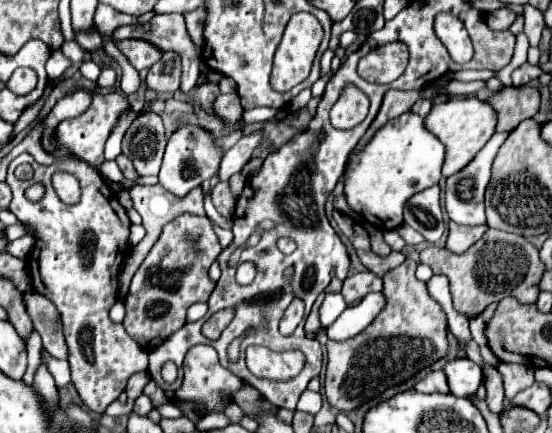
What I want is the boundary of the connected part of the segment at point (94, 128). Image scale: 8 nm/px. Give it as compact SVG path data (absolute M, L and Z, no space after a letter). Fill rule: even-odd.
M94 93L92 95L92 105L88 107L86 113L82 113L80 117L74 117L74 119L66 119L56 127L58 143L68 147L74 155L84 155L84 161L88 165L100 167L104 163L104 143L106 143L112 127L116 125L118 115L128 107L130 105L128 105L128 101L122 93L108 93L108 95Z

